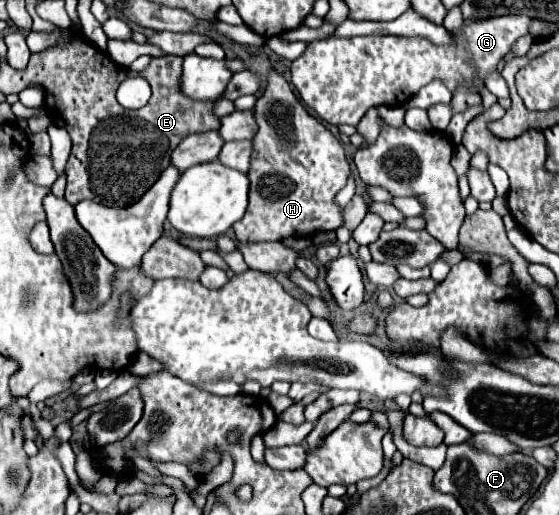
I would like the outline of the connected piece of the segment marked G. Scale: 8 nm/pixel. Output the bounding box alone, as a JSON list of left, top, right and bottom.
[291,16,531,126]

